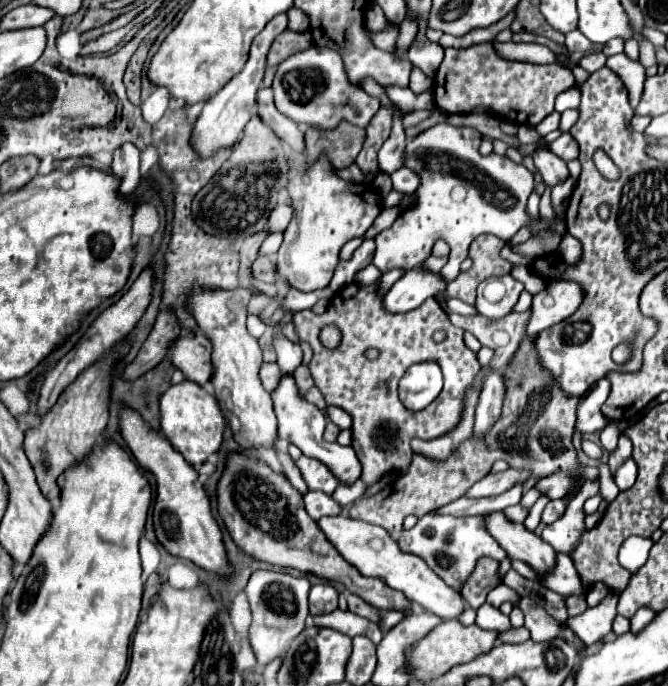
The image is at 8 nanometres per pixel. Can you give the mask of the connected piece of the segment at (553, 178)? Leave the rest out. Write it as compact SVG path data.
M540 139L536 143L536 151L534 151L534 165L540 171L542 179L546 185L554 187L556 183L562 183L568 177L568 167L566 161L562 161L556 153L552 153L548 149L548 141Z

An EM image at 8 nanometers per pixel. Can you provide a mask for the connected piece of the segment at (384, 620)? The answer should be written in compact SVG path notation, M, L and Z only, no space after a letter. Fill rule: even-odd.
M382 611L380 613L380 629L382 631L388 631L388 629L392 629L396 623L400 623L404 619L404 615L400 613L400 611Z

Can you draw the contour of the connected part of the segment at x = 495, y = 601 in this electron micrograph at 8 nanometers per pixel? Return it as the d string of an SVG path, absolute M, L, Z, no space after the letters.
M501 583L488 593L486 602L499 608L504 602L515 605L520 598L521 596L516 591Z

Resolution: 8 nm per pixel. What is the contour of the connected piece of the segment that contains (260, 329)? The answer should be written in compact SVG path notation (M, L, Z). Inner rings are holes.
M248 315L248 331L250 331L250 335L254 335L258 339L264 335L266 323L258 315Z

